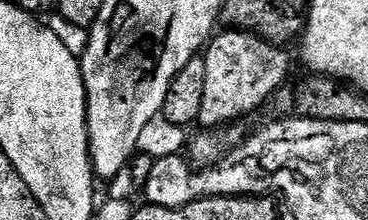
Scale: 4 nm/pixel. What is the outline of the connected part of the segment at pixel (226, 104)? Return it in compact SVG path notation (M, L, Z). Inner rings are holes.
M222 30L210 38L203 51L207 81L203 85L203 109L199 109L202 128L212 129L236 124L244 115L261 107L281 87L289 75L288 50L268 43L246 31Z

